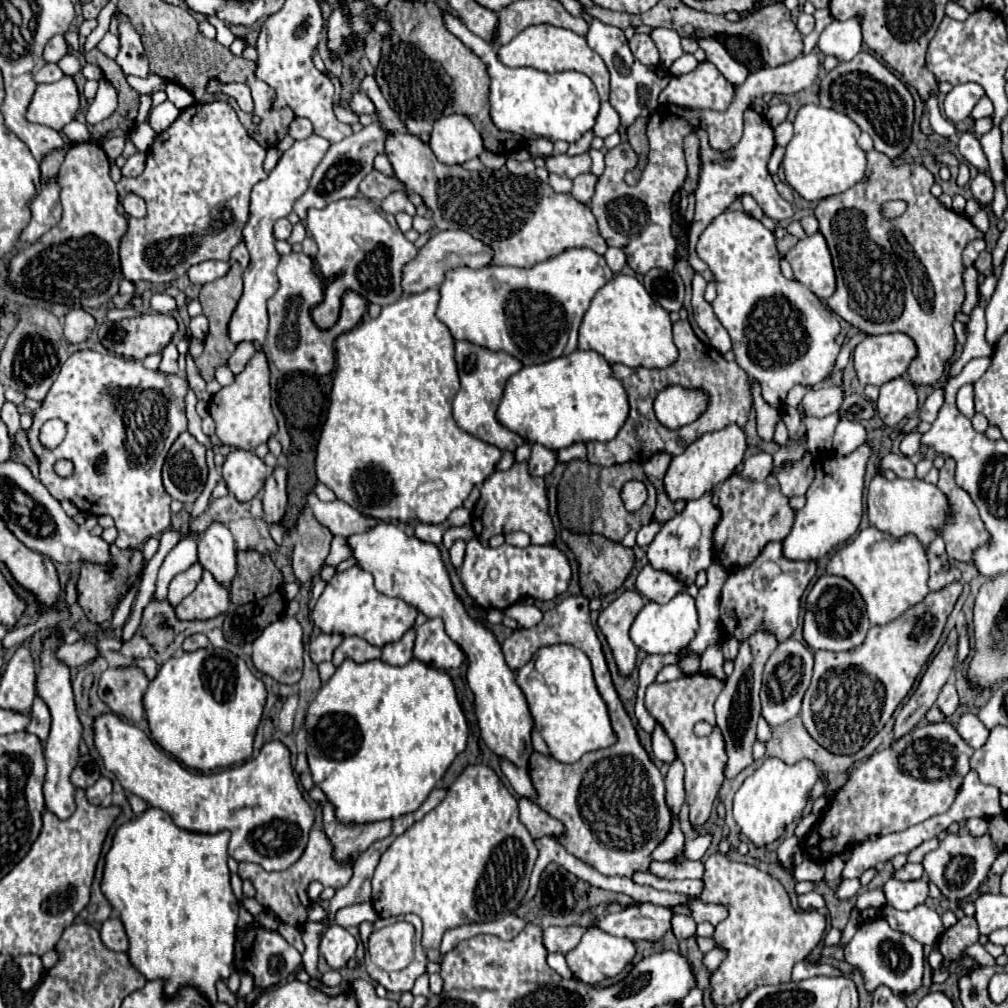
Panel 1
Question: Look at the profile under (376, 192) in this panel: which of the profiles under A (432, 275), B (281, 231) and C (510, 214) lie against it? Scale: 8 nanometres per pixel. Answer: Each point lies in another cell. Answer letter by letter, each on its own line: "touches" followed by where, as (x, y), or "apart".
A: apart
B: apart
C: touches (400, 181)

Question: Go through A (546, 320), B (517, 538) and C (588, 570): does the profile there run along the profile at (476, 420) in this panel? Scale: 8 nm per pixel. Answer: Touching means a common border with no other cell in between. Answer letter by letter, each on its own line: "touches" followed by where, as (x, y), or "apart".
A: touches (492, 349)
B: apart
C: apart

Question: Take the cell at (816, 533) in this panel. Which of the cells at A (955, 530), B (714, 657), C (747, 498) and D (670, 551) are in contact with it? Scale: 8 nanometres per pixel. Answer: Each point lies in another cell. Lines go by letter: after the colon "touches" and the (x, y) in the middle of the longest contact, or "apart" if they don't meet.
A: apart
B: apart
C: touches (791, 527)
D: apart

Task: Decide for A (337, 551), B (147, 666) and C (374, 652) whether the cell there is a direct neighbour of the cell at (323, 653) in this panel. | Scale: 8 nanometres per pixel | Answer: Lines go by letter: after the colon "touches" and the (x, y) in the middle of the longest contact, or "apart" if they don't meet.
A: apart
B: apart
C: touches (336, 648)

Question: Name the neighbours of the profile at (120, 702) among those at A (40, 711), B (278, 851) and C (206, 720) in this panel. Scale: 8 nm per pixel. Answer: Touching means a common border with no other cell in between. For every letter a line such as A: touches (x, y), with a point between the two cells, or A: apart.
A: apart
B: touches (123, 718)
C: touches (142, 698)

